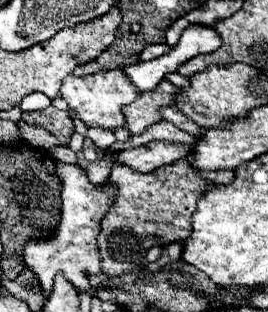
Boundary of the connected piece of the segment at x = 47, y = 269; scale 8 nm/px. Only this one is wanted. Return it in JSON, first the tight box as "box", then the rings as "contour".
{"box":[25,163,115,296],"contour":[[[56,163],[57,175],[63,182],[63,210],[61,210],[61,224],[55,232],[53,238],[45,242],[31,242],[25,246],[25,264],[33,268],[33,272],[39,276],[43,284],[45,296],[49,296],[53,288],[53,278],[57,274],[63,274],[69,282],[77,278],[77,264],[101,264],[101,254],[97,246],[97,236],[99,236],[99,222],[103,214],[107,212],[109,204],[115,198],[115,188],[101,188],[95,186],[87,180],[87,174],[83,168],[73,166],[73,164]]]}

